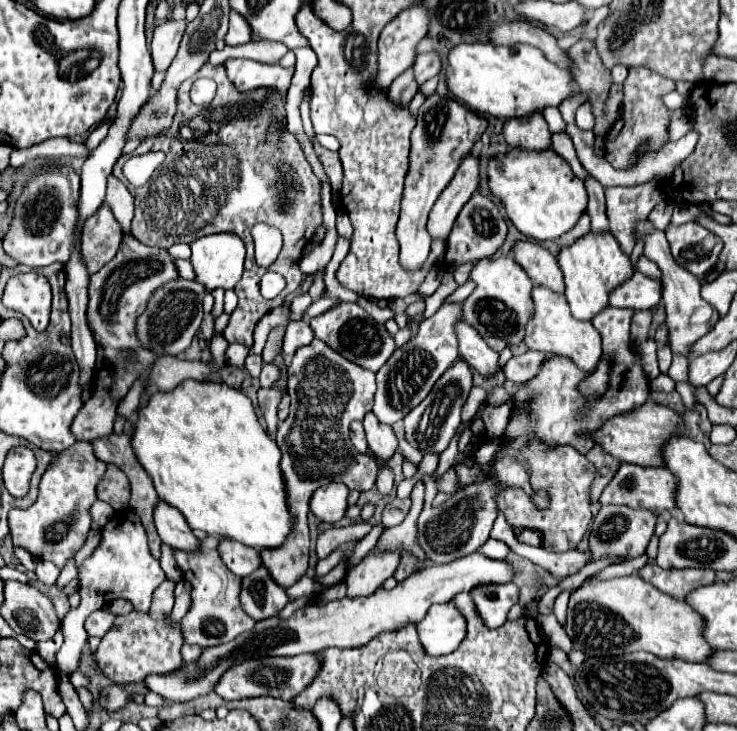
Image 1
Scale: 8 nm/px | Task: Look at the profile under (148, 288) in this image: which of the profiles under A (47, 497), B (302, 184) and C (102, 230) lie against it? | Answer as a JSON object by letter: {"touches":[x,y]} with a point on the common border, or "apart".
{"A":{"touches":[84,440]},"B":{"touches":[146,244]},"C":{"touches":[112,258]}}

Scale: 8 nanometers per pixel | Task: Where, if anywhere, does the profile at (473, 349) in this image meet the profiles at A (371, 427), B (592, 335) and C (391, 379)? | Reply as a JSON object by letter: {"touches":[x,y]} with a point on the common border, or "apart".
{"A":"apart","B":"apart","C":{"touches":[455,336]}}

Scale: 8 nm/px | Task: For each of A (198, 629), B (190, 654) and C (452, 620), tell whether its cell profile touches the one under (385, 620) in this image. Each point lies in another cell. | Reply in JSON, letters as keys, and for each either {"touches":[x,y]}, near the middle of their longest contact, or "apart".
{"A":{"touches":[234,638]},"B":{"touches":[199,659]},"C":{"touches":[430,607]}}

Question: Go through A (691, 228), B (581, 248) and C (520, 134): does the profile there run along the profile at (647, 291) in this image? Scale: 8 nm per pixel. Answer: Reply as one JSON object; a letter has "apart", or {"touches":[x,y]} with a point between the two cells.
{"A":"apart","B":{"touches":[617,285]},"C":"apart"}

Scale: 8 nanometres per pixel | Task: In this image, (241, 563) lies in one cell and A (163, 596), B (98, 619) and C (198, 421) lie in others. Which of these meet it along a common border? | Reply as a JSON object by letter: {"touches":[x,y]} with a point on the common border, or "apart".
{"A":"apart","B":"apart","C":{"touches":[240,542]}}

